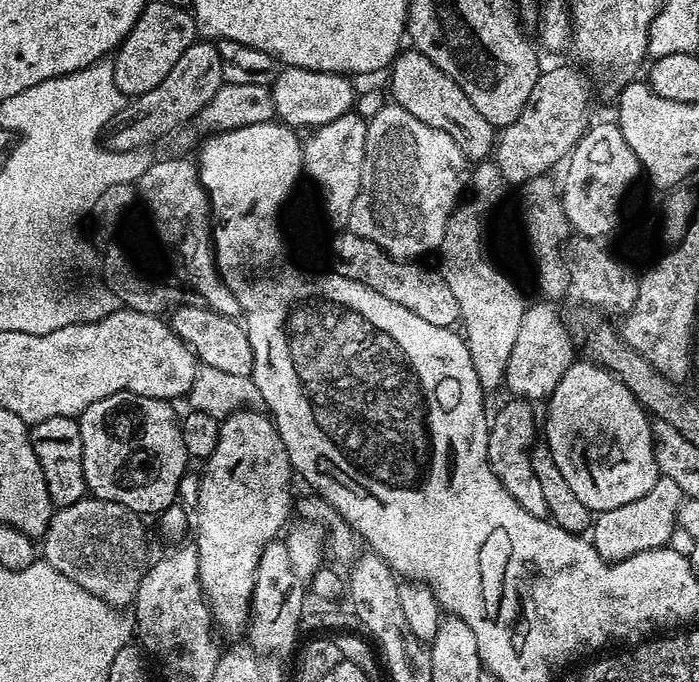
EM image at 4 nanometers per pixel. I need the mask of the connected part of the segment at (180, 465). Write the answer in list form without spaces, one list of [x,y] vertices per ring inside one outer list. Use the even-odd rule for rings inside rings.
[[[115,392],[80,413],[82,470],[88,492],[95,499],[126,506],[132,512],[160,514],[177,503],[176,491],[190,457],[184,445],[181,421],[167,400]]]

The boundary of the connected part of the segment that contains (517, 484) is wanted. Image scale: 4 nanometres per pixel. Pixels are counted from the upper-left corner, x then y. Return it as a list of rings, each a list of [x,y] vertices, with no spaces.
[[[512,398],[509,404],[504,404],[490,418],[488,429],[488,460],[492,463],[492,470],[502,482],[502,486],[512,497],[523,506],[527,512],[535,516],[548,516],[546,498],[542,498],[542,486],[538,478],[534,478],[532,457],[529,455],[534,447],[532,435],[538,428],[532,425],[533,405],[527,399]]]

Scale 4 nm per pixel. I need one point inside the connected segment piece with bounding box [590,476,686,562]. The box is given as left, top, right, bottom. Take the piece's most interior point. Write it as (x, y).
(647, 523)

